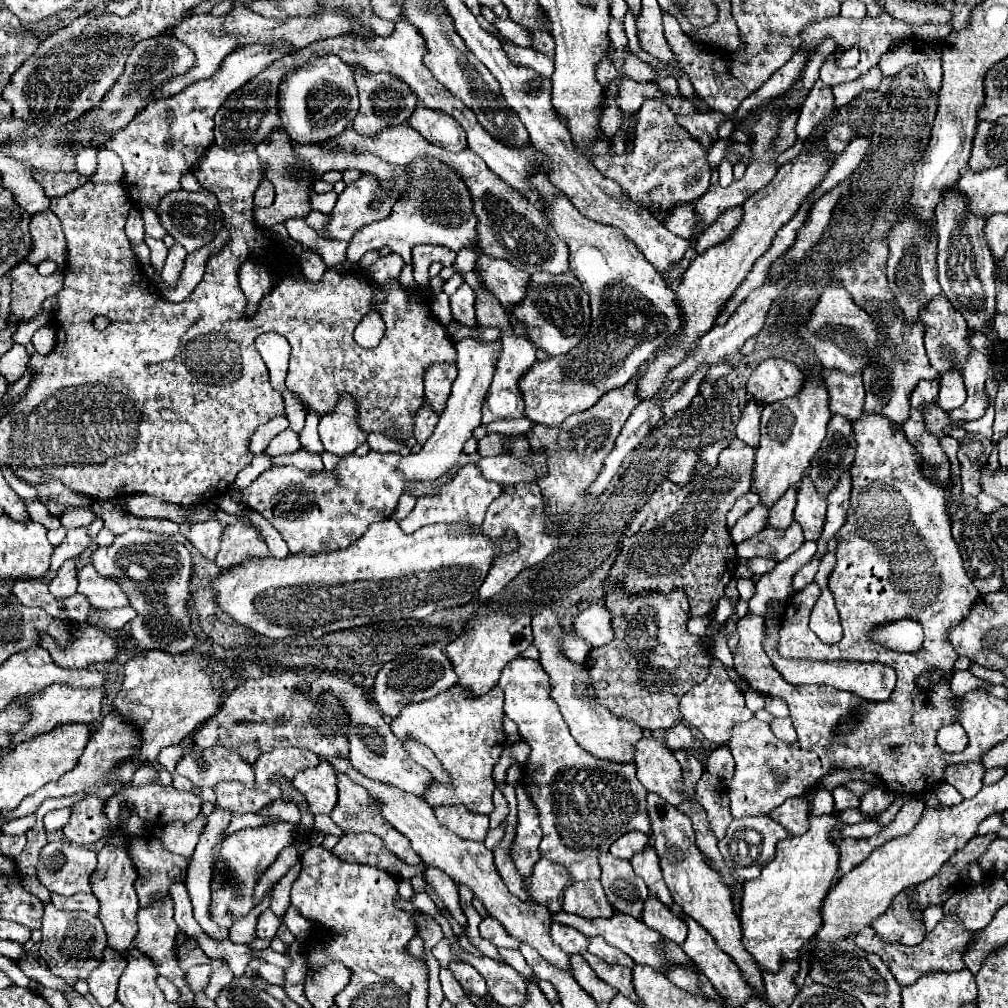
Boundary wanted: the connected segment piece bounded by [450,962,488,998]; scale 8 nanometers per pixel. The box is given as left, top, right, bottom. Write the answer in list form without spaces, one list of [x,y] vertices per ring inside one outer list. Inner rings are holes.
[[[450,962],[450,970],[454,972],[456,980],[458,980],[464,988],[472,990],[478,998],[482,998],[482,996],[488,992],[484,978],[482,978],[472,966],[466,966],[466,964],[462,964],[462,962]]]

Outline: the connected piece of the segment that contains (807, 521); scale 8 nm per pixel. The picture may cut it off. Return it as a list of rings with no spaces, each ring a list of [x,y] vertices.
[[[804,476],[798,486],[798,504],[794,510],[794,520],[802,526],[806,540],[818,540],[826,520],[826,500],[818,494],[814,482]]]

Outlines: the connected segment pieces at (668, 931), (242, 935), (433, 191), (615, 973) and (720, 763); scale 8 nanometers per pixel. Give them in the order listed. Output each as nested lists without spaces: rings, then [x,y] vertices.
[[[654,896],[648,898],[646,904],[644,904],[642,922],[648,928],[654,928],[662,936],[666,936],[674,944],[682,944],[684,938],[686,938],[686,924],[684,924],[684,920],[680,920],[674,914],[674,910],[670,910],[662,902],[658,902],[658,898],[654,898]]]
[[[266,896],[258,906],[254,906],[250,910],[250,914],[246,914],[246,918],[234,920],[234,926],[230,926],[230,930],[228,930],[230,940],[236,944],[248,944],[250,940],[254,940],[256,938],[256,918],[268,906],[270,906],[270,896]]]
[[[420,158],[418,162],[406,166],[406,174],[408,190],[404,190],[402,200],[394,204],[392,214],[386,220],[364,226],[350,240],[350,262],[360,262],[366,252],[378,250],[382,246],[388,246],[392,252],[400,254],[406,264],[412,264],[412,248],[418,244],[444,246],[454,252],[460,252],[462,248],[474,248],[478,244],[478,218],[472,210],[470,190],[466,188],[462,178],[458,178],[458,174],[450,170],[450,166],[442,166],[442,162],[438,162],[436,158]]]
[[[582,952],[582,956],[592,966],[592,970],[596,972],[598,978],[602,978],[606,984],[614,986],[620,994],[624,994],[626,998],[630,998],[632,1002],[638,1004],[638,996],[634,994],[634,986],[632,986],[632,978],[630,978],[630,968],[610,966],[610,964],[602,962],[600,958],[594,958],[590,952]]]
[[[728,746],[716,748],[708,760],[706,760],[706,770],[718,778],[722,778],[722,782],[730,782],[730,778],[734,776],[734,758],[728,750]]]

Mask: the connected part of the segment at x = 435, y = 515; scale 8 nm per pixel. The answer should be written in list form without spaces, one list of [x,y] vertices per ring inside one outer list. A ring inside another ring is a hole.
[[[468,464],[464,468],[458,470],[458,474],[436,494],[436,496],[424,496],[418,498],[416,508],[398,522],[398,526],[402,528],[404,534],[416,532],[418,528],[426,526],[426,524],[438,524],[438,522],[472,522],[474,526],[480,526],[486,514],[486,508],[490,506],[490,502],[494,502],[500,494],[502,494],[504,486],[498,482],[490,482],[486,478],[482,478],[482,470],[478,470],[476,464]]]

